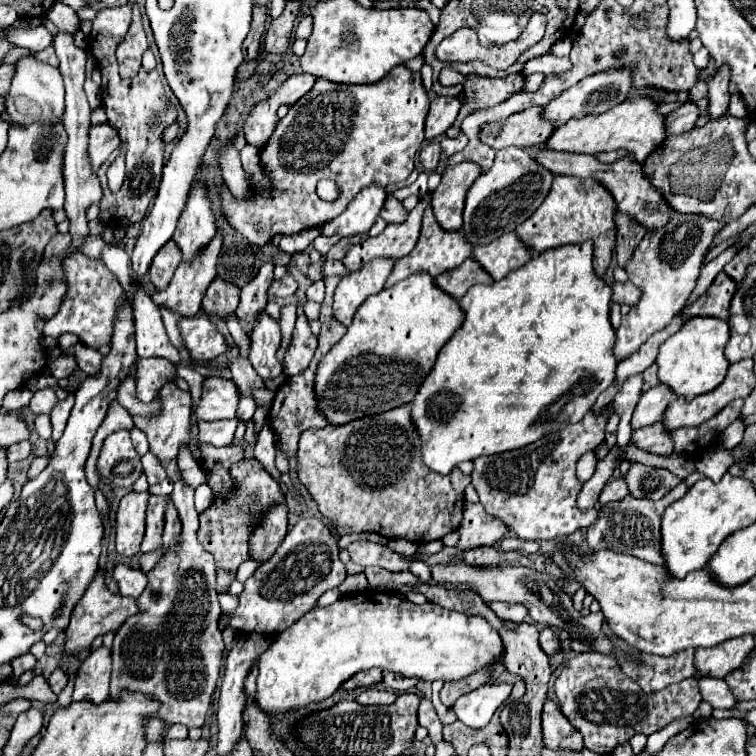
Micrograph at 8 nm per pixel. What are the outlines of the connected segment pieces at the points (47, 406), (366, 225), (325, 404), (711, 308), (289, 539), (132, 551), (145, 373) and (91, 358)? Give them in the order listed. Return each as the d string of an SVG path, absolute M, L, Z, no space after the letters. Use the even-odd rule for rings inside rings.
M45 388L43 390L36 391L36 395L32 397L30 401L30 409L40 415L40 413L50 413L52 407L56 405L56 393L51 388Z
M368 185L364 187L346 207L344 213L340 213L332 223L324 225L320 233L324 235L358 235L368 233L368 229L374 225L376 217L380 215L380 209L384 207L384 201L388 197L386 187L382 185Z
M416 273L368 297L344 337L322 357L314 377L314 395L318 411L330 425L346 425L412 401L438 351L464 317L458 301L444 297L432 281L424 273Z
M718 273L714 283L708 287L706 293L702 293L692 305L682 309L684 319L692 317L718 317L726 319L728 317L728 305L732 301L732 293L736 291L736 283L726 275Z
M300 519L284 537L276 553L262 563L254 575L244 583L244 591L238 597L238 607L232 613L222 613L228 617L228 627L238 635L262 633L278 635L296 623L306 611L310 611L316 599L346 579L346 565L338 557L340 549L330 533L330 527L322 519ZM312 577L322 577L318 581L308 581Z
M126 493L116 513L116 551L122 557L134 557L140 553L144 537L144 505L148 493Z
M140 359L136 367L136 397L150 403L158 397L164 383L176 379L176 367L166 359Z
M76 343L70 349L62 351L64 355L74 355L76 365L84 371L84 373L96 373L100 371L100 363L102 363L102 355L96 349L88 349L84 343Z

